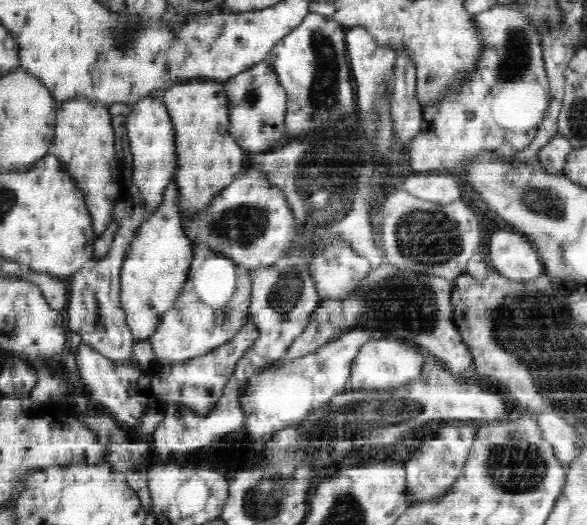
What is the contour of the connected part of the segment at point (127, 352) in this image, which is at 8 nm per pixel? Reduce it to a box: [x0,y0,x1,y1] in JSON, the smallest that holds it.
[65,103,153,363]

